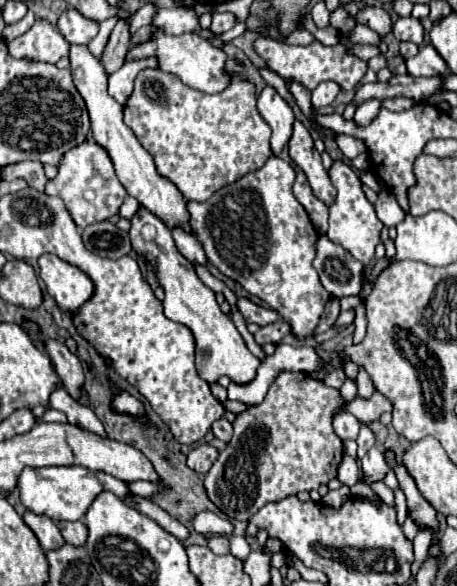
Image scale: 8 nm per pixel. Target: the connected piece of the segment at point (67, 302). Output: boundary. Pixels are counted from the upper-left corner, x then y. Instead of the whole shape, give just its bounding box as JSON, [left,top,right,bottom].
[38,253,94,313]

